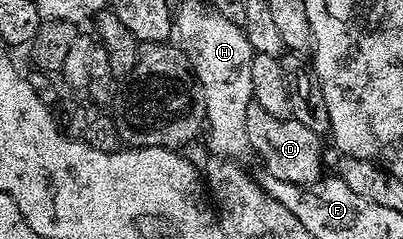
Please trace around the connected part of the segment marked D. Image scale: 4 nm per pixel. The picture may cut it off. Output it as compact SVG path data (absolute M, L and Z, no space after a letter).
M253 101L246 110L246 133L248 146L264 158L267 174L282 181L297 183L302 188L319 184L322 178L320 170L324 167L324 151L320 148L321 136L315 135L306 125L297 119L279 119L266 113L262 105Z

